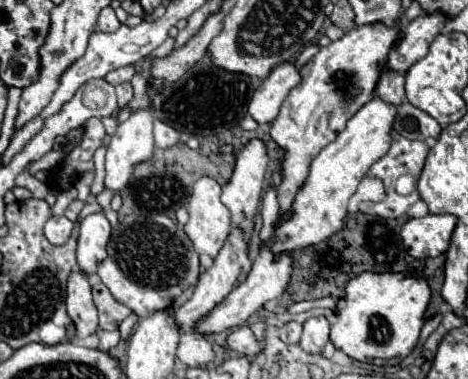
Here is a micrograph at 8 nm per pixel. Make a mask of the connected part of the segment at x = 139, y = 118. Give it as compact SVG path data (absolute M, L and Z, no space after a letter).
M151 109L135 111L125 123L117 127L115 137L109 143L107 149L107 161L105 161L105 189L111 191L123 191L133 175L133 169L137 163L149 161L153 157L153 113Z

